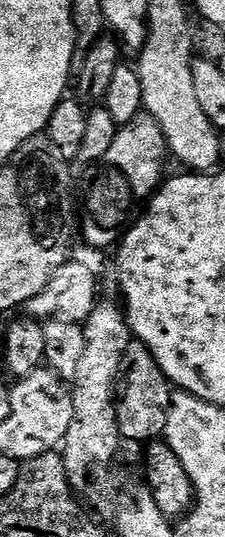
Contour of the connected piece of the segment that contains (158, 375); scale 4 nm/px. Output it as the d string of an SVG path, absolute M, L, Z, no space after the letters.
M134 340L122 352L122 364L118 364L118 376L114 387L118 432L125 443L147 444L163 439L166 428L166 412L170 408L170 396L174 387L162 372L158 360L139 340Z

